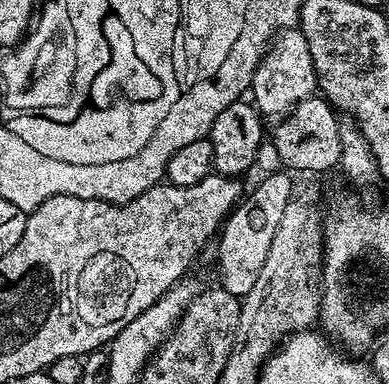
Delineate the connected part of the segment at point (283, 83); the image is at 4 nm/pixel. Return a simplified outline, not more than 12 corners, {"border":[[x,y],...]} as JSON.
{"border":[[286,28],[253,71],[252,103],[288,116],[318,91],[307,38]]}

